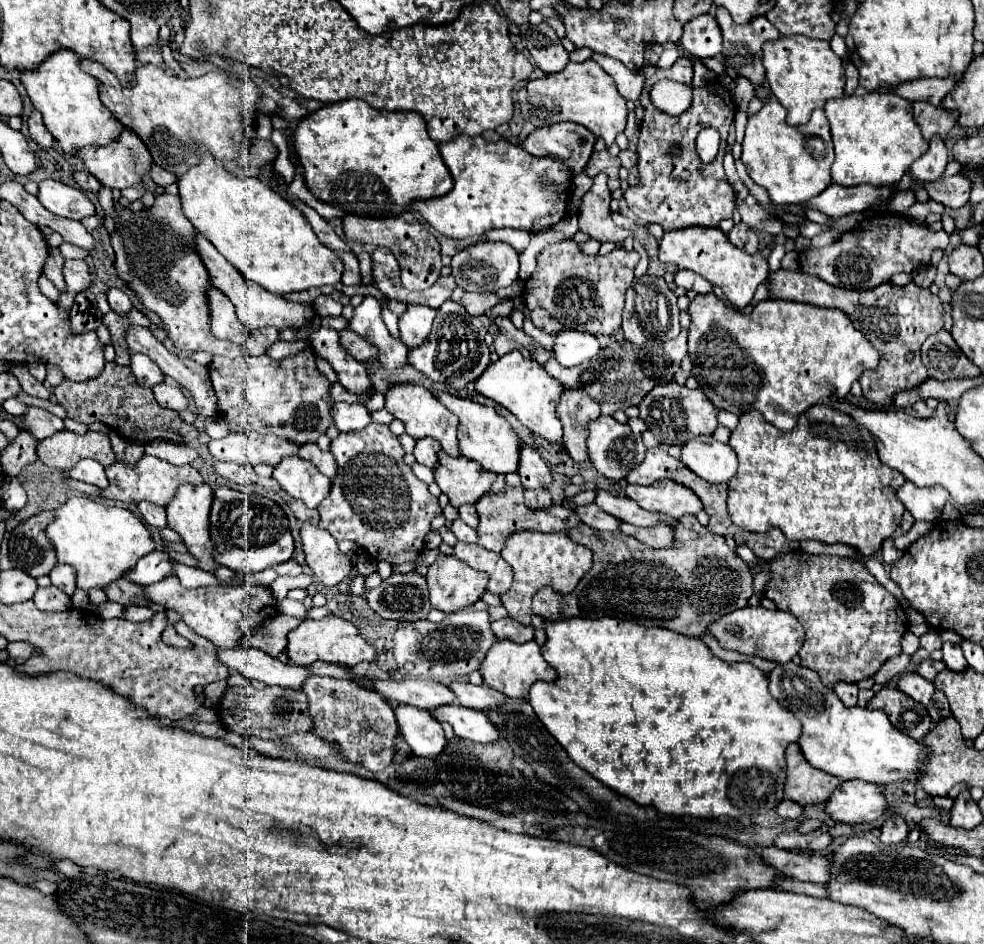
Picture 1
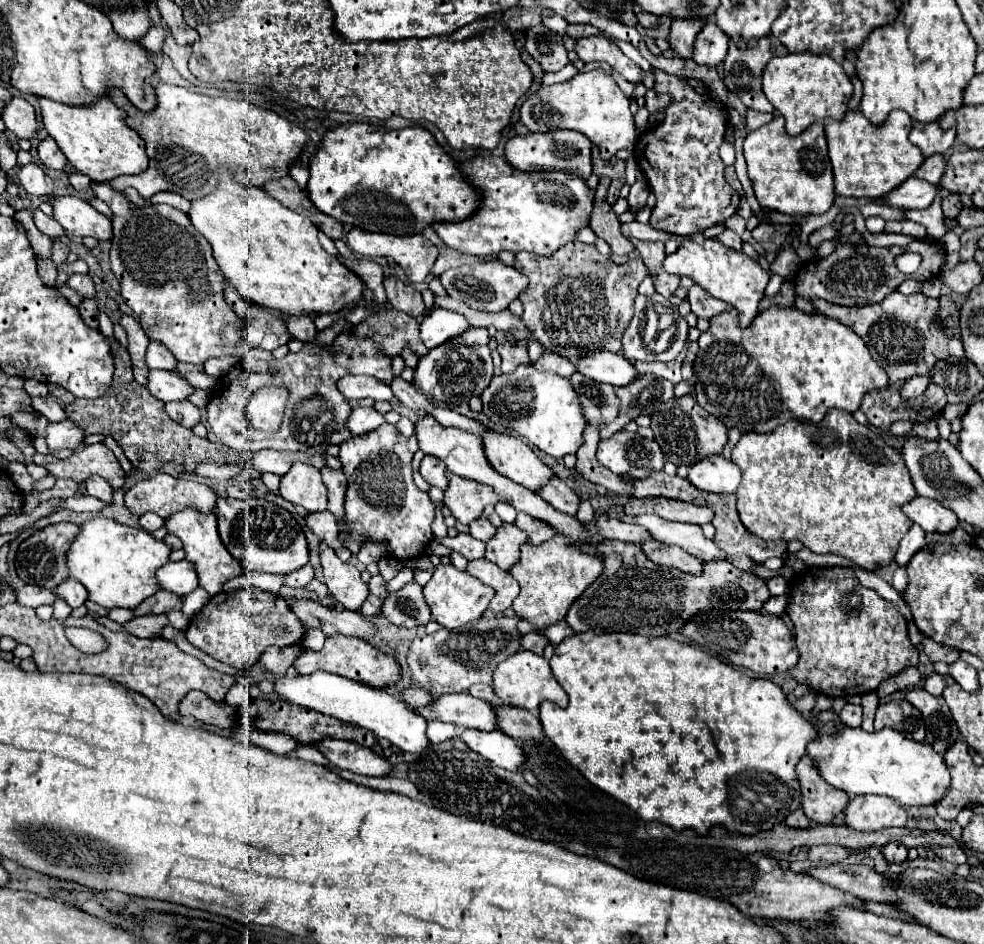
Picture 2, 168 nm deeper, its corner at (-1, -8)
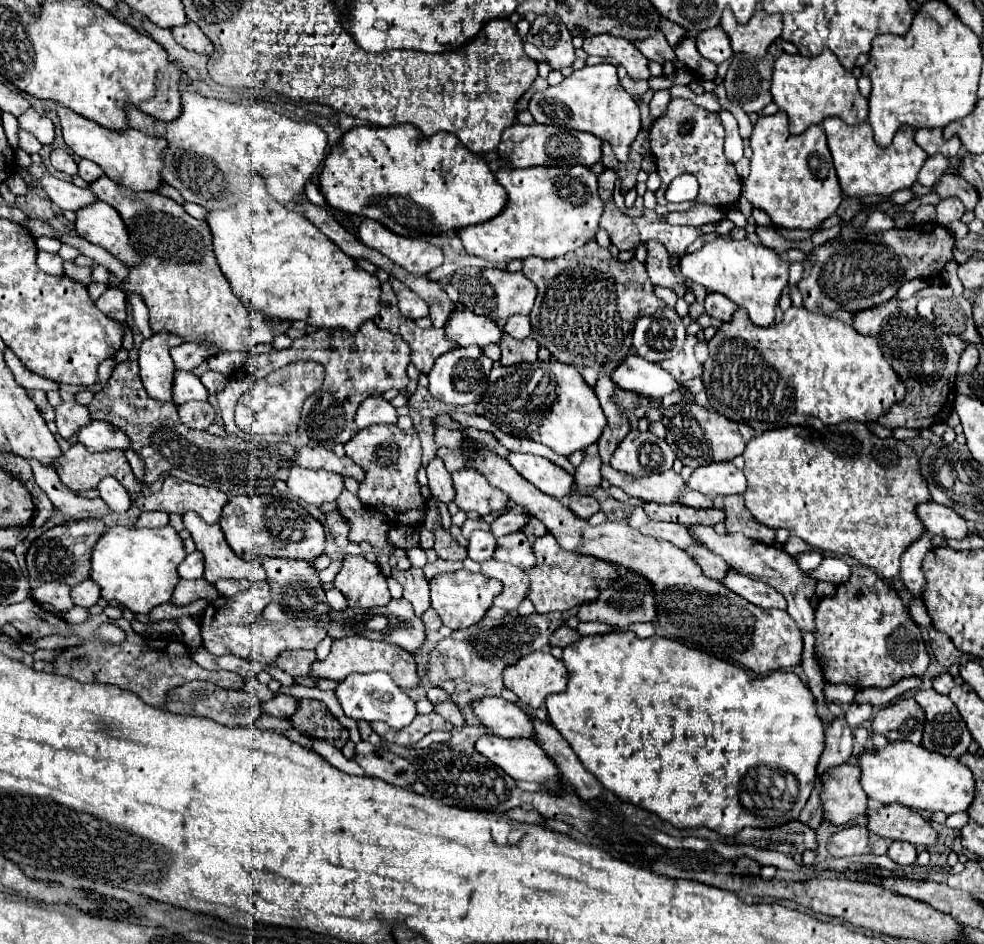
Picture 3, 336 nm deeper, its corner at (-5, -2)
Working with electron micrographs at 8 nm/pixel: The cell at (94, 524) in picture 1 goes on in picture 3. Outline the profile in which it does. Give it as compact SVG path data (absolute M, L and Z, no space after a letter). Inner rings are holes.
M111 526L97 540L91 554L91 580L101 586L103 600L117 600L135 614L149 614L157 604L169 602L179 582L177 566L185 558L183 540L171 528L125 528Z

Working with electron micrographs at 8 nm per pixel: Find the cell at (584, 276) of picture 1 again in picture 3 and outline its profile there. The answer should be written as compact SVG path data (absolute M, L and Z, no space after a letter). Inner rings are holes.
M595 240L587 242L581 250L565 254L553 260L525 258L523 274L535 282L537 298L529 314L531 318L531 336L545 346L559 362L569 366L591 366L593 362L621 362L631 350L631 332L639 316L653 314L659 308L665 308L665 302L653 296L653 284L647 276L645 264L637 258L621 262L609 254L607 248L601 248Z

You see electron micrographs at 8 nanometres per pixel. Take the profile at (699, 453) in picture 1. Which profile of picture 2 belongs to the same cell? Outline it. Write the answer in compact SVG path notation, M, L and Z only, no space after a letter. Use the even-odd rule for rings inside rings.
M709 456L709 460L701 460L701 464L689 468L689 482L705 492L727 494L737 492L741 472L735 462L729 462L723 456Z

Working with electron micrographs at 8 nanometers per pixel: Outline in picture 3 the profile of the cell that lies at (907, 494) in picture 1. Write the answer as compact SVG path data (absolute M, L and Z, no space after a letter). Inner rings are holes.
M921 502L917 506L917 516L925 524L925 530L929 534L937 534L943 538L955 538L961 540L967 536L967 522L955 514L953 508L941 506L939 502Z

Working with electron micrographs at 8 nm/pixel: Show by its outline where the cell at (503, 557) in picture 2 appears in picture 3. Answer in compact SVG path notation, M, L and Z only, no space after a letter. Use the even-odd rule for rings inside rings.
M517 530L517 534L497 538L497 550L495 550L493 558L501 560L501 562L511 562L511 564L519 566L521 570L527 570L535 564L531 544L523 530Z

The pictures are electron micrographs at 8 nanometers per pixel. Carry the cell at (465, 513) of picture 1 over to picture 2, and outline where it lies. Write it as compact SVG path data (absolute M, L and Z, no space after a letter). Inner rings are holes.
M483 518L469 524L469 528L471 528L471 536L475 536L477 540L483 540L483 542L491 540L495 536L495 532L497 532L497 528L489 520L483 520Z

